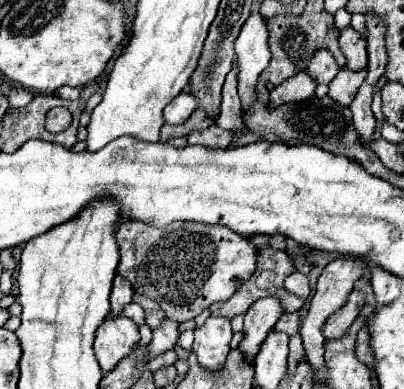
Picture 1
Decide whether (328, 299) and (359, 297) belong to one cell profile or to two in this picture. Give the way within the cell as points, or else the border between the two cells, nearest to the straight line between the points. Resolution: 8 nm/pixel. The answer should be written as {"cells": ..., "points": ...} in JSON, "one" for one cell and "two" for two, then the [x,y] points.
{"cells":"two","points":[[326,340],[321,330],[326,319],[330,318],[333,312],[336,312],[343,306],[347,301],[347,296],[354,290]]}

